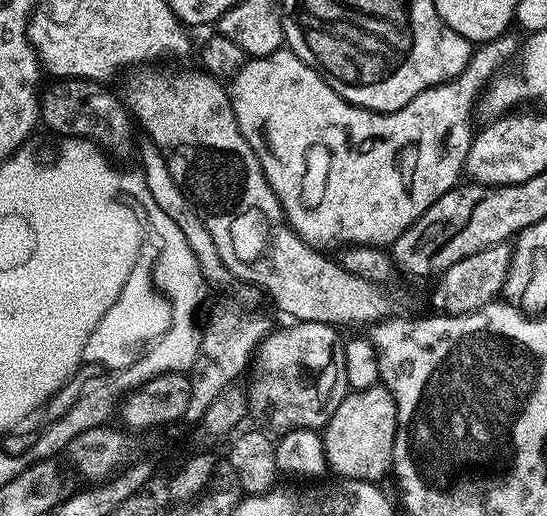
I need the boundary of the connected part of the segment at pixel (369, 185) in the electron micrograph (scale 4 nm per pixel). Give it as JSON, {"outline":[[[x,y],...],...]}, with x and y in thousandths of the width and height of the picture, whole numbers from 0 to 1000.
{"outline":[[[925,64],[901,81],[883,83],[865,103],[861,120],[856,122],[856,130],[846,136],[837,151],[812,159],[806,167],[788,167],[779,178],[757,186],[757,194],[750,194],[750,202],[742,202],[733,213],[722,213],[711,221],[693,221],[687,213],[671,213],[660,205],[640,202],[631,190],[618,186],[618,178],[611,178],[611,171],[603,171],[603,163],[596,163],[596,155],[589,155],[585,143],[576,143],[558,120],[545,116],[545,109],[525,93],[508,95],[499,105],[488,105],[477,112],[455,110],[444,132],[420,159],[420,188],[428,225],[435,233],[435,248],[442,256],[442,264],[453,273],[457,287],[468,297],[468,308],[479,318],[479,333],[486,341],[494,364],[508,380],[512,399],[519,405],[519,422],[527,428],[534,448],[558,473],[578,479],[590,488],[605,486],[605,477],[622,477],[620,481],[640,477],[715,479],[717,471],[728,465],[728,457],[735,457],[735,450],[742,450],[742,442],[750,442],[750,434],[757,434],[764,422],[775,417],[779,403],[786,403],[817,368],[826,366],[843,351],[845,339],[850,335],[848,312],[859,295],[859,279],[867,266],[861,225],[863,221],[867,225],[867,207],[872,203],[874,184],[899,157],[909,138],[920,130],[914,126],[934,105],[938,110],[945,103],[947,81],[941,81],[936,72],[934,64]]]}

